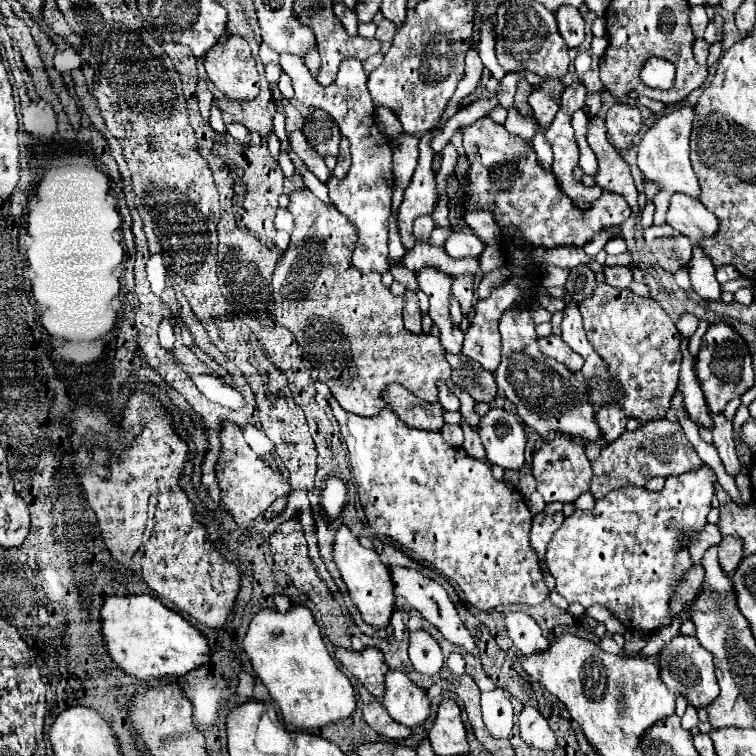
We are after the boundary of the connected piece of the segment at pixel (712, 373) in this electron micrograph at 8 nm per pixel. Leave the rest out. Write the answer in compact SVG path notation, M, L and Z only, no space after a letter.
M714 323L704 333L696 371L698 371L698 379L700 379L700 387L704 391L706 403L712 413L722 413L730 399L744 395L754 385L752 355L744 339L726 323Z

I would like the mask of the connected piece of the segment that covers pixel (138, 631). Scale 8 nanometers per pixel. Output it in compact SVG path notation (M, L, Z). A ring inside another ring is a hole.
M130 595L130 597L108 597L102 605L102 633L106 637L106 647L110 657L128 675L138 679L164 679L164 677L184 677L186 673L210 663L212 651L206 637L192 627L180 613L168 609L160 599L152 595Z

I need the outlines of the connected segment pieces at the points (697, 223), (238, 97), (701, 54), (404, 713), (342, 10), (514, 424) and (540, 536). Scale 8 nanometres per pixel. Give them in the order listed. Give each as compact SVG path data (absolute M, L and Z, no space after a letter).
M672 195L666 223L680 235L686 235L696 247L702 247L702 239L716 235L719 229L716 215L712 215L698 199L688 195Z
M226 37L226 41L214 45L206 57L204 57L204 67L208 73L208 79L214 83L214 87L226 95L232 101L252 101L258 97L258 71L256 71L256 63L254 57L250 53L250 45L242 39L242 37Z
M696 39L696 43L694 43L694 57L696 57L696 61L698 61L700 65L706 63L706 59L708 59L708 49L710 49L710 45L708 45L704 39Z
M390 671L386 675L386 693L382 705L388 709L394 721L416 727L430 717L430 699L418 685L414 685L404 673Z
M342 1L334 7L334 13L336 13L336 17L340 19L342 27L346 29L346 33L348 33L350 37L356 37L356 35L358 35L358 19L356 19L356 15L354 15Z
M492 407L478 423L478 433L486 449L486 459L504 469L522 469L526 435L512 411Z
M538 513L532 519L532 529L530 529L530 547L536 551L538 559L544 559L544 551L546 545L550 541L550 537L554 535L554 531L562 525L564 521L564 513Z

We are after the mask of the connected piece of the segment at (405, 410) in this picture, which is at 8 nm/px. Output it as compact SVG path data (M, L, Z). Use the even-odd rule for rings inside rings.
M388 385L388 391L384 391L384 401L388 407L392 407L392 411L396 411L398 419L402 419L406 427L416 427L422 431L440 431L444 425L442 405L438 401L422 401L402 385Z

